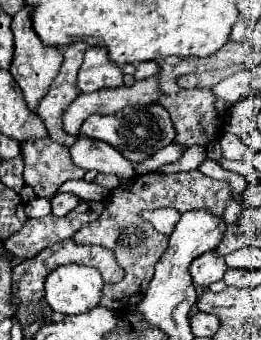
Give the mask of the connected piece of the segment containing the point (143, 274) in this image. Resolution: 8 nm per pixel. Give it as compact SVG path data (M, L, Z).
M198 169L194 171L186 171L186 173L174 173L174 175L162 175L162 173L146 173L146 175L138 175L132 181L132 191L114 191L112 201L108 201L108 209L100 215L98 221L84 225L76 235L74 241L78 243L86 243L86 245L102 245L108 247L116 253L116 261L118 265L124 269L124 279L120 281L120 289L110 289L102 295L100 305L104 305L106 309L120 309L122 305L126 305L128 299L134 293L138 295L148 287L152 273L154 273L154 265L160 259L160 255L164 253L164 249L168 247L168 237L166 235L158 235L148 223L138 219L138 213L142 209L158 209L160 207L173 207L176 211L184 213L184 211L192 211L192 209L210 209L214 215L222 217L224 207L228 203L230 197L230 183L226 181L216 181L206 177L204 173L200 173Z

